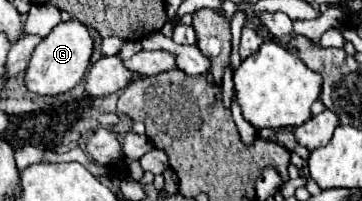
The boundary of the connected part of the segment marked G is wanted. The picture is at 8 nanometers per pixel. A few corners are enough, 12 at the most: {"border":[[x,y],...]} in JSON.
{"border":[[79,20],[59,22],[35,48],[33,94],[75,88],[93,38]]}

